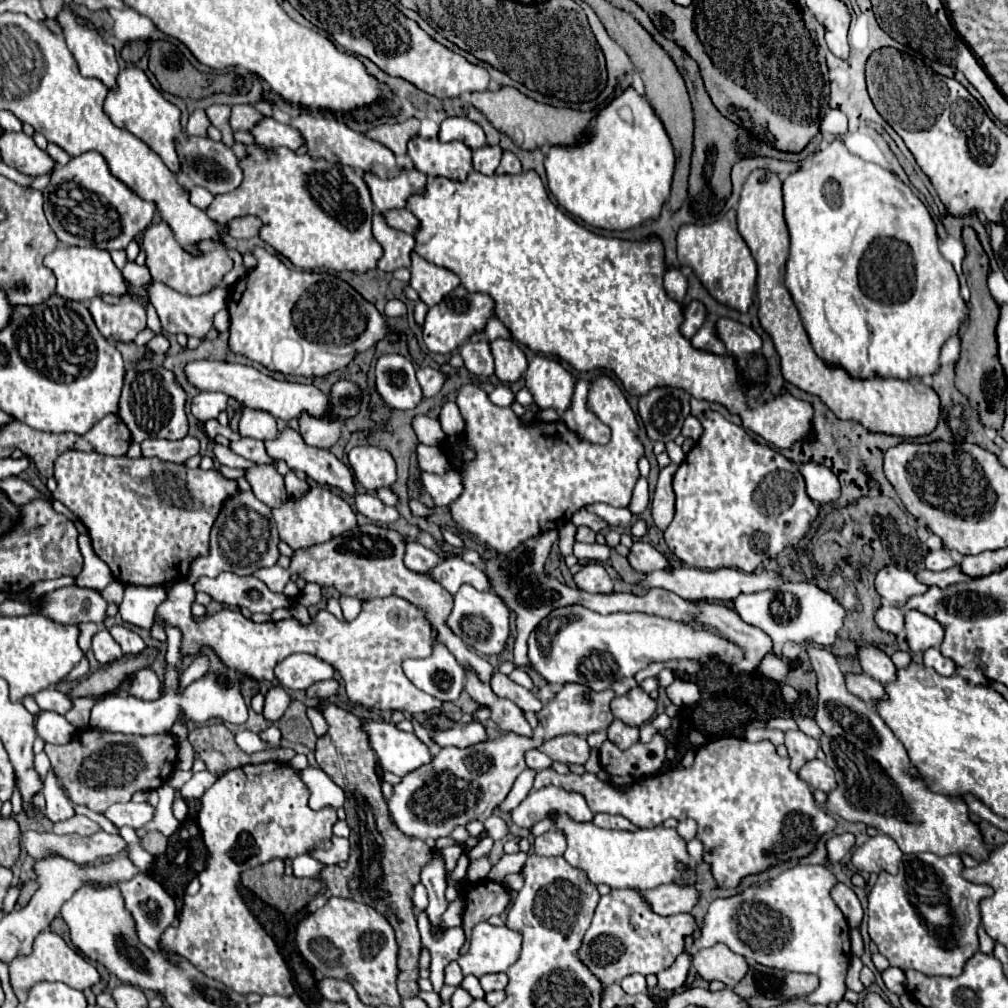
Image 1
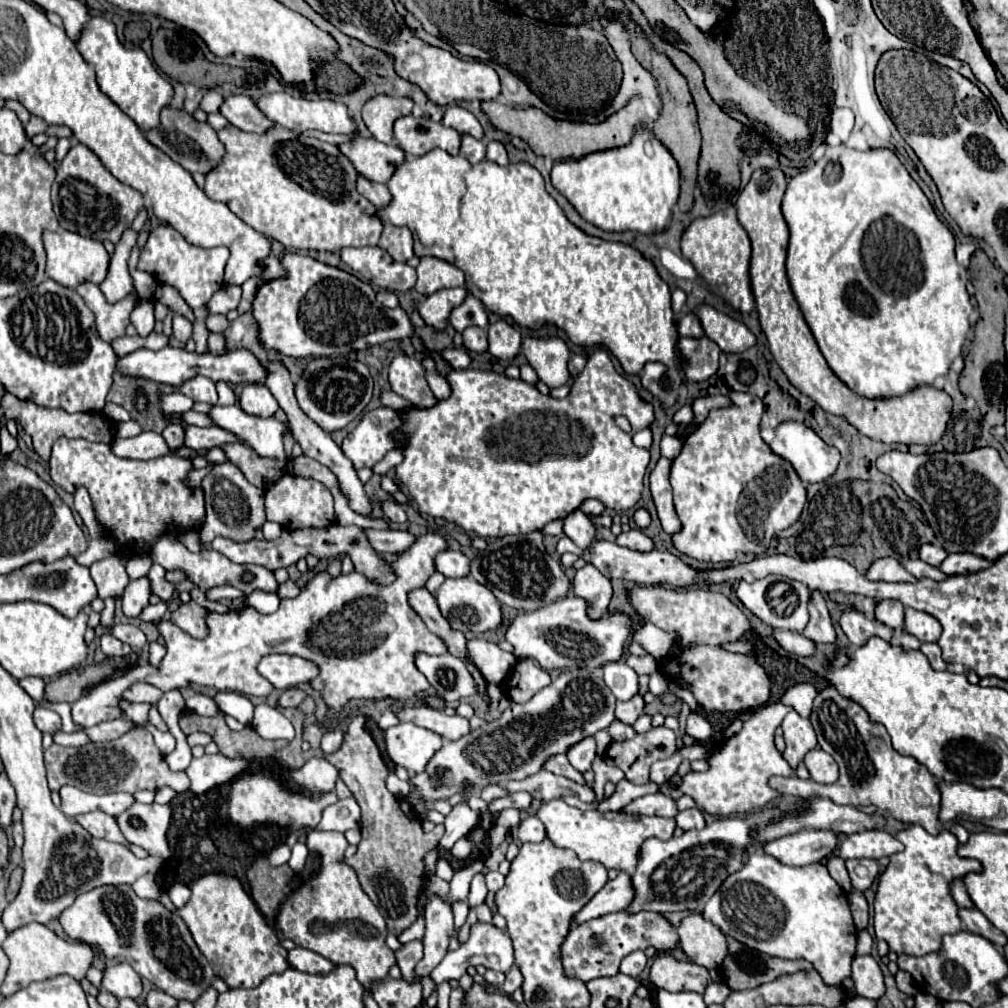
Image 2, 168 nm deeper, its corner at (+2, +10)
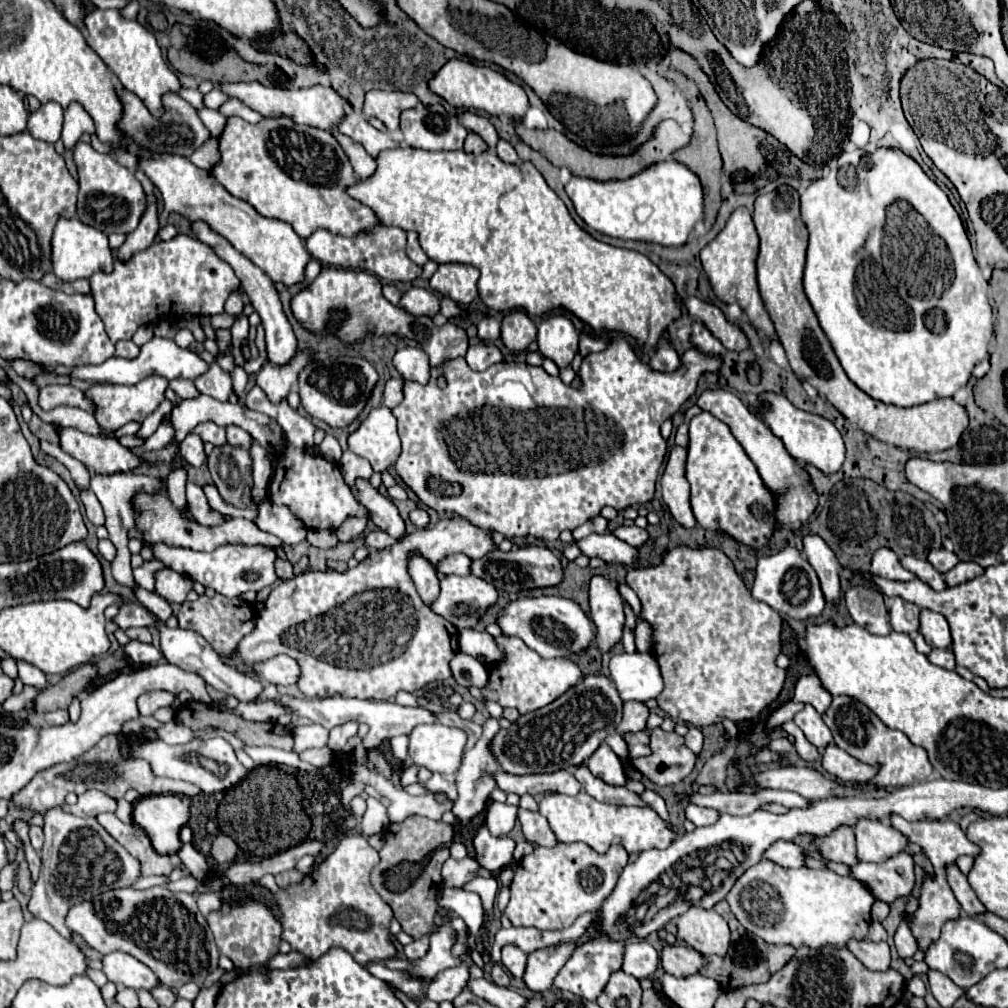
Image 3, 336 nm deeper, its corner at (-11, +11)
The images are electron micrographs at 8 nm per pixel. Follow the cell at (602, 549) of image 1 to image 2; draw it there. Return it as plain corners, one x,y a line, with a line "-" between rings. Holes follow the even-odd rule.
563,536
558,541
556,550
559,556
563,556
565,552
573,552
573,554
577,554
577,556
579,556
579,554
583,552
583,550
581,550
581,548
577,548
577,546
575,546
575,543
567,536

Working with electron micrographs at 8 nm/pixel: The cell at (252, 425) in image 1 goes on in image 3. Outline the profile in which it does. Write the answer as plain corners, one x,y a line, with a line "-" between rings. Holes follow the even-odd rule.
298,353
294,357
294,363
290,363
290,367
274,367
270,363
266,363
258,377
256,377
256,385
266,393
266,397
272,401
272,403
280,403
282,399
288,397
290,389
294,387
296,383
296,377
298,373
302,371
302,367
308,363
310,355
308,353

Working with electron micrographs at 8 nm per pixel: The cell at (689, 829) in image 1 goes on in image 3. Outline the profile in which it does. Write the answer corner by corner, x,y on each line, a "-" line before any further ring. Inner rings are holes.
688,805
686,807
686,819
690,819
696,827
704,827
704,825
712,825
718,821
718,811
714,809
706,809
706,807
694,807

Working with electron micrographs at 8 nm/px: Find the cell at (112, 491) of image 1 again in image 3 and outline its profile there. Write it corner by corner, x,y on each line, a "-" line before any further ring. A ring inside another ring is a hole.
62,427
60,433
60,447
74,459
82,461
86,469
94,475
114,475
138,469
144,461
134,451
122,447
118,439
104,439
96,435
82,433
72,427

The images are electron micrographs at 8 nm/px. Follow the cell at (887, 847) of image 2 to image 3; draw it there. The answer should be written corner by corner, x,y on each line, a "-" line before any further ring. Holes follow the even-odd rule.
862,819
856,827
856,853
860,861
886,861
904,851
908,839
886,823
870,823

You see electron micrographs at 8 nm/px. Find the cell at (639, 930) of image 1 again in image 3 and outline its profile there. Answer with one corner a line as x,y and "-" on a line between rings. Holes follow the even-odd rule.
602,933
602,935
594,937
592,941
586,941
586,943
578,945
574,949
574,953
570,955
570,959
566,961
566,965
558,971
552,989
570,991
570,993
574,993
574,995
578,995
582,999
596,999
600,995
602,987
608,983
610,975
622,967
622,957
624,957
626,945
640,943
640,941
646,941
646,939
632,935
632,937
624,939
624,941
616,941
616,939
610,939
608,935

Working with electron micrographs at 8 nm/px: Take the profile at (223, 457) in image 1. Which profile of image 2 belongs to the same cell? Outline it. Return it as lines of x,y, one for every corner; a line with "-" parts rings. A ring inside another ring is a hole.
179,390
159,396
159,408
165,412
187,412
193,406
193,400
183,396

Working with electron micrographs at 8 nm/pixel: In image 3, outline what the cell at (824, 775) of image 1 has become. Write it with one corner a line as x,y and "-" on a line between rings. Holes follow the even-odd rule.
828,745
824,749
822,767
824,767
824,771
828,771
830,775
838,777
844,783
868,781
870,777
874,777
874,771
878,771
878,767
870,767
870,765
860,763
858,759
846,755
846,751
842,751
836,745

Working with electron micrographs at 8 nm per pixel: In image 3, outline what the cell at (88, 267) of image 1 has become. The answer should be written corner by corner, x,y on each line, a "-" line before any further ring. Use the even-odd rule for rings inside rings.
76,217
58,219
52,237
52,269
58,279
76,281
80,277
90,277
96,271
110,273
112,265
114,265
112,249
108,245
108,237
102,235
102,231
94,231
94,227
86,227

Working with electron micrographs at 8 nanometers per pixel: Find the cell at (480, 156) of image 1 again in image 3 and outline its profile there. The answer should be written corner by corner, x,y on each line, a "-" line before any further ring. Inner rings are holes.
468,133
466,137
466,143
464,143
464,151
466,153
474,153
474,155
480,155
484,151
488,151
488,145
484,143
484,139
476,133

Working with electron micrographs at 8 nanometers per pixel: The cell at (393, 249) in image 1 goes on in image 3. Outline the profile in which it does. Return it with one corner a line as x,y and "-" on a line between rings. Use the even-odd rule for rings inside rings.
408,231
408,245
406,245
406,253
408,257
416,263
416,265
424,265
428,261
426,253
422,251
420,243
418,243
418,235
414,231

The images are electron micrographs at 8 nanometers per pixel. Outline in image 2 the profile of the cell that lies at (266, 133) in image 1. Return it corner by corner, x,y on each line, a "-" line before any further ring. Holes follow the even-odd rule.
229,96
221,104
219,112
237,128
245,132
255,132
263,134
267,128
273,126
273,122
253,104
249,96

